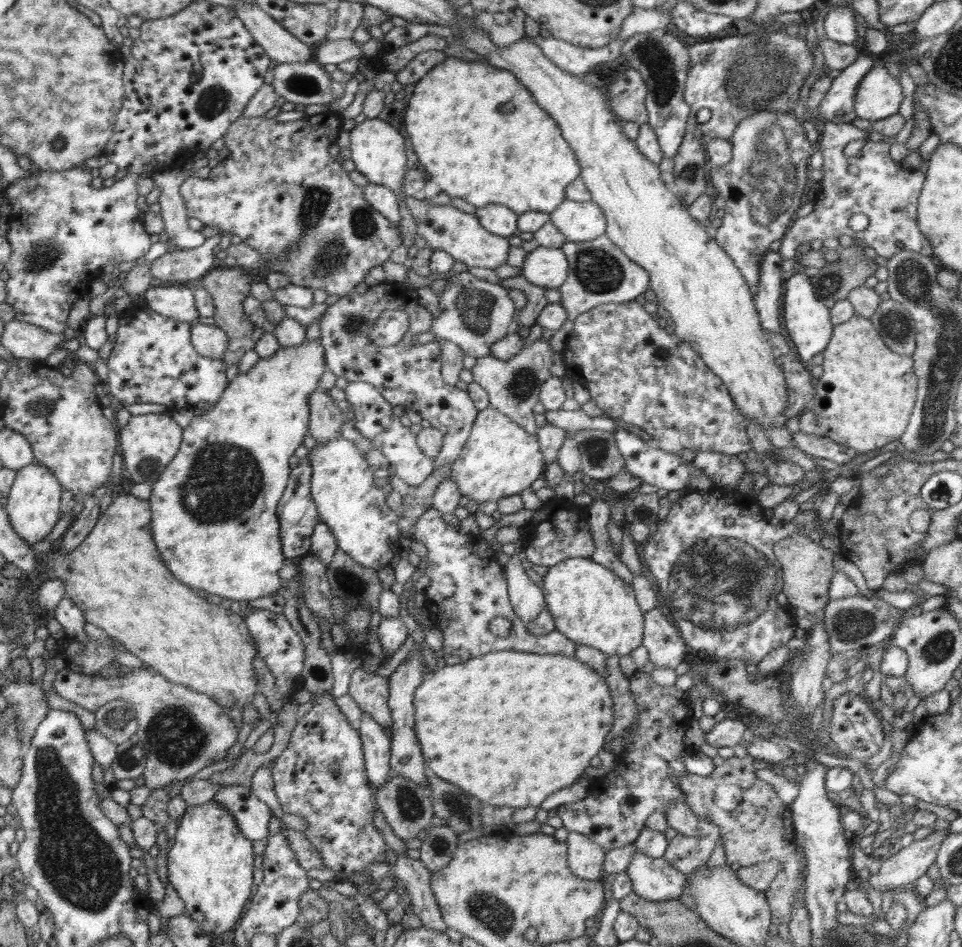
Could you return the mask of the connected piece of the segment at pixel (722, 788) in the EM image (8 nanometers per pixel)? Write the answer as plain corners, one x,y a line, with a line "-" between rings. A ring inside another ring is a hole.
748,754
744,758
722,759
719,755
713,758
716,767
708,776
700,776
690,773
680,776
678,788
684,793
684,802
692,809
698,820
708,819
718,825
720,837
723,840
723,847
726,852
727,864
739,862
742,867
756,863
778,859
782,861
782,872
770,882
770,887
765,891
768,906
771,912
771,922
774,924
789,923
794,908
794,894
797,894
798,886
802,885
802,874
798,864
797,846
794,844
793,816
789,805
778,798
772,784
764,782
754,774
752,756

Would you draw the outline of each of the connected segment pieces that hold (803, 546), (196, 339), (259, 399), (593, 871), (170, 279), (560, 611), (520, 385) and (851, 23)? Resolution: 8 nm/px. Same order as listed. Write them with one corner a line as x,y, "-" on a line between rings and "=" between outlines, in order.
795,532
775,543
772,554
782,567
782,592
788,599
788,608
797,607
802,614
822,612
830,599
830,582
836,572
832,561
835,551
812,541
806,534
=
192,323
190,341
198,353
211,359
221,360
228,350
228,335
216,325
=
304,339
300,345
296,347
281,347
270,357
260,357
259,360
246,373
238,373
232,381
230,381
218,402
214,404
212,410
202,411
202,414
196,414
190,424
183,429
182,442
178,453
168,463
168,466
162,471
152,483
150,501
150,512
152,518
152,536
155,539
156,549
160,553
160,558
170,572
178,580
182,580
186,586
190,588
202,588
210,594
218,594
223,598
236,600
244,603
248,600
262,598
262,596
270,596
284,589
284,584
280,579
280,570
286,564
286,557
282,552
280,540
280,523
278,522
277,506
285,491
288,479
290,478
290,456
296,452
301,444
303,444
304,436
309,434
310,419
310,394
318,389
320,377
326,372
326,355
324,355
321,339
=
574,831
568,833
566,844
569,869
578,878
603,882
602,874
604,874
604,858
606,858
604,848
584,834
=
219,235
205,239
202,246
193,249
172,248
151,262
155,283
180,285
204,277
214,268
214,248
=
591,557
566,558
548,567
541,589
555,629
575,644
598,649
608,658
630,655
643,644
645,614
638,606
632,583
624,582
=
536,339
508,360
500,360
490,354
477,358
470,372
473,374
473,381
487,392
491,407
516,422
527,433
536,434
533,408
538,404
541,388
551,376
565,376
566,366
564,357
552,350
549,340
=
847,4
837,5
824,18
825,37
842,44
856,44
858,40
856,16
856,11

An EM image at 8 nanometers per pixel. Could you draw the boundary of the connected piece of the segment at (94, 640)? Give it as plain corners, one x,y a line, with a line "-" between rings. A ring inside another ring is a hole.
88,622
85,625
85,629
91,640
88,643
84,643
86,648
77,658
73,660
67,658
68,666
80,666
83,674
98,676
96,673
99,673
100,669
117,661
115,650
104,630

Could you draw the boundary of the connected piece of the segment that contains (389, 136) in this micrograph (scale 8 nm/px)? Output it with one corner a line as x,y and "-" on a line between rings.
378,117
360,118
350,132
350,152
356,170
365,175
375,185
387,186
402,198
402,183
407,172
404,136
394,126

